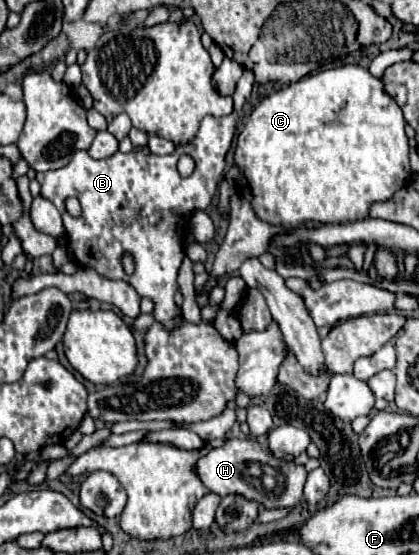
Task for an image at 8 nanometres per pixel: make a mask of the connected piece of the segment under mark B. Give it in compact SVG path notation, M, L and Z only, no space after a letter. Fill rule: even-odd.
M245 69L233 93L235 111L231 117L205 117L197 137L185 145L177 145L171 155L153 155L147 149L133 149L129 153L117 151L115 155L97 161L89 157L87 151L79 151L63 169L37 173L41 197L49 199L63 217L69 259L79 267L95 269L105 279L121 279L141 297L149 297L155 303L155 321L167 329L181 321L177 319L173 295L177 291L177 271L185 259L185 237L189 235L187 219L191 219L195 211L203 211L211 205L223 177L225 155L233 141L237 113L249 99L253 85L255 75ZM181 153L195 159L195 171L189 177L181 177L177 171ZM67 197L79 199L83 209L79 217L71 217L65 211ZM123 251L129 251L135 257L135 273L131 277L125 275L119 261Z

